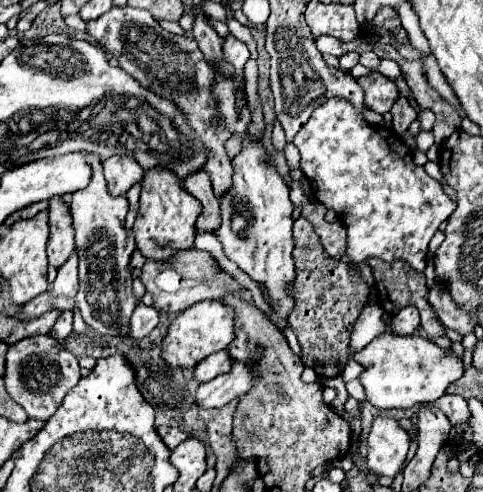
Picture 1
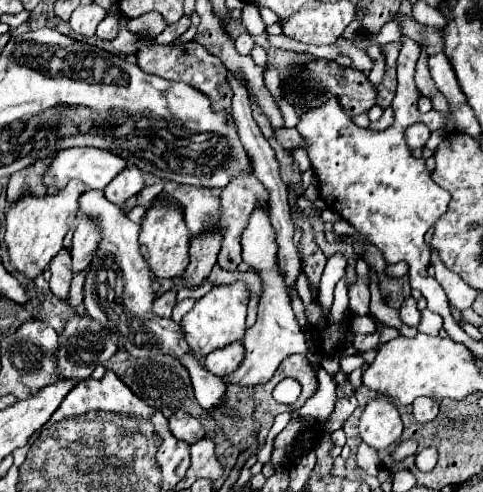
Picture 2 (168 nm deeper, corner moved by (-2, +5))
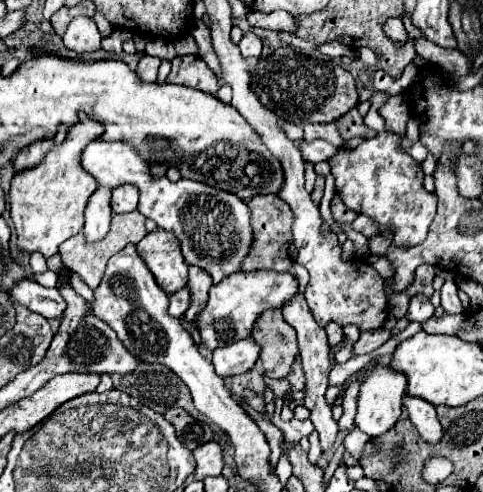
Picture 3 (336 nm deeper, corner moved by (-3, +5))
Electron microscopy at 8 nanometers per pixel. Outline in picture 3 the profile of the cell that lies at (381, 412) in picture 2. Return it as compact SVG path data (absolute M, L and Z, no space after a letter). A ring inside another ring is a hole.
M374 365L368 377L360 385L358 393L358 411L356 411L356 427L362 429L370 437L380 437L388 429L394 427L402 413L402 397L406 393L406 379L398 371L392 371L390 365Z

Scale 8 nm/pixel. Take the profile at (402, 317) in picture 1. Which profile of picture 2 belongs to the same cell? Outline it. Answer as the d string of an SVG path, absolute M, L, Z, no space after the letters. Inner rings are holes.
M407 297L407 299L401 303L401 307L399 307L399 315L401 315L401 321L403 321L405 325L417 327L419 317L421 317L421 313L419 313L419 309L417 309L417 301L415 301L413 297Z

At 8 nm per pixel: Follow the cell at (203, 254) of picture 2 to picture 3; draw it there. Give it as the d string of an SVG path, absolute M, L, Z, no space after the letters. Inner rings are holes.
M190 267L190 279L188 279L188 291L192 293L192 303L188 311L184 313L184 319L188 323L194 323L196 315L206 307L208 291L212 287L212 279L208 279L208 273L204 273L198 267Z

